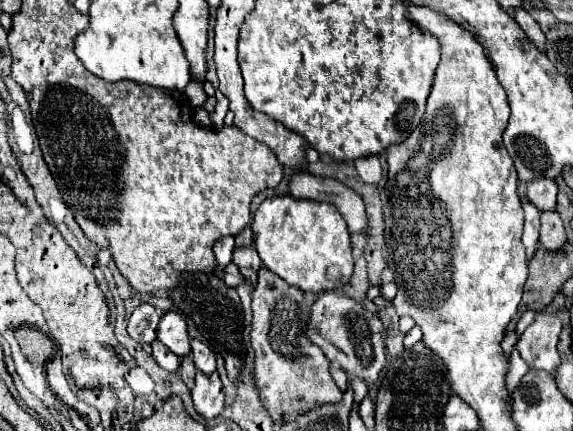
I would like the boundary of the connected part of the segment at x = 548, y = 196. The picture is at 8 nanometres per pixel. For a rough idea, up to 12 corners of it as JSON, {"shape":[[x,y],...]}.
{"shape":[[533,180],[525,196],[539,210],[555,210],[557,182]]}

